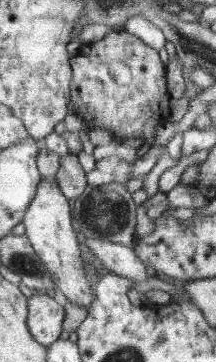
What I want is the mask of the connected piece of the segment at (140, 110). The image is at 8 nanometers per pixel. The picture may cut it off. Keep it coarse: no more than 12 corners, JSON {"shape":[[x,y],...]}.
{"shape":[[122,28],[72,57],[72,112],[156,143],[168,67]]}

